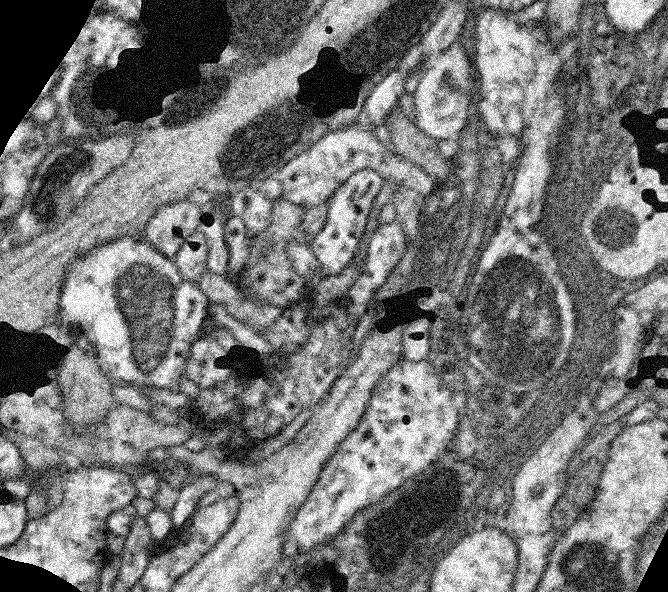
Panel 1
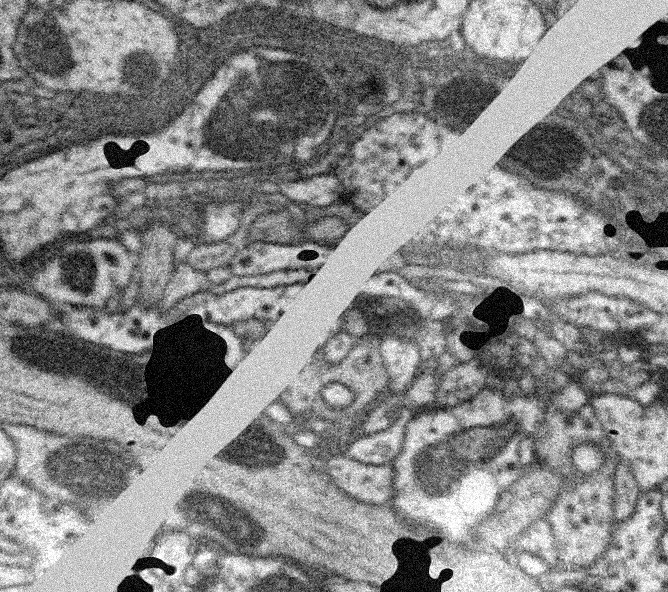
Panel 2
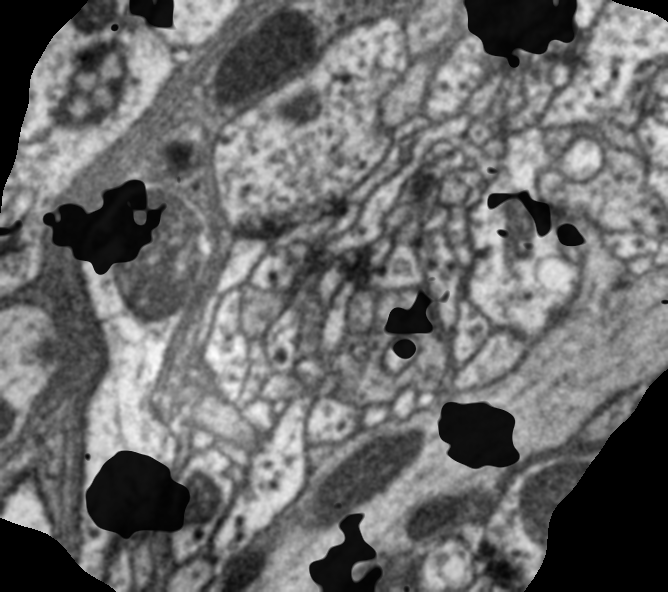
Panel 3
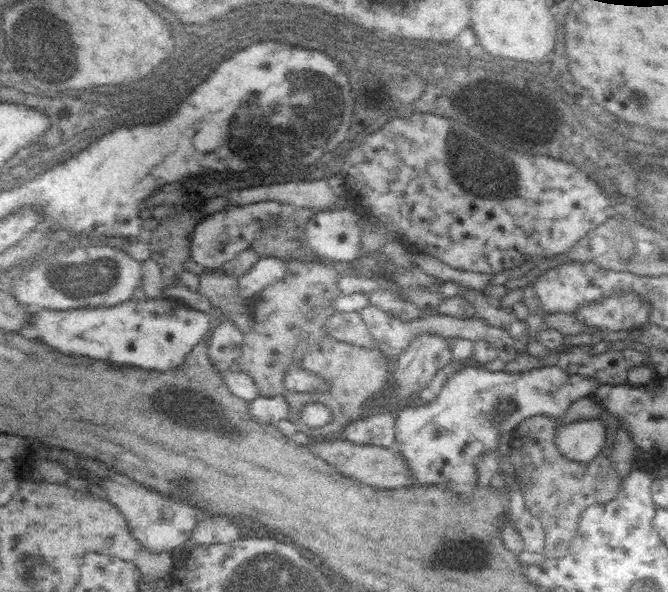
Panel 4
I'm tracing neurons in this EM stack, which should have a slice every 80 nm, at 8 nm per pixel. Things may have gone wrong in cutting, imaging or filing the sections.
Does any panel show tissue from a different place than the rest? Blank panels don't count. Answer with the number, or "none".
none

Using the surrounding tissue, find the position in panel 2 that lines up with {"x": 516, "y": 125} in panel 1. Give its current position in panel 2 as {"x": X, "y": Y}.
{"x": 84, "y": 194}

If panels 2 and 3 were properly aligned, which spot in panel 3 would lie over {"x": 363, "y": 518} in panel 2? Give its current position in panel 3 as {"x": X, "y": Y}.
{"x": 524, "y": 387}

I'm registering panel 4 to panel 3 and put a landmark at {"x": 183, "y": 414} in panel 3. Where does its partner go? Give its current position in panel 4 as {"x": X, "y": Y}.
{"x": 156, "y": 224}

